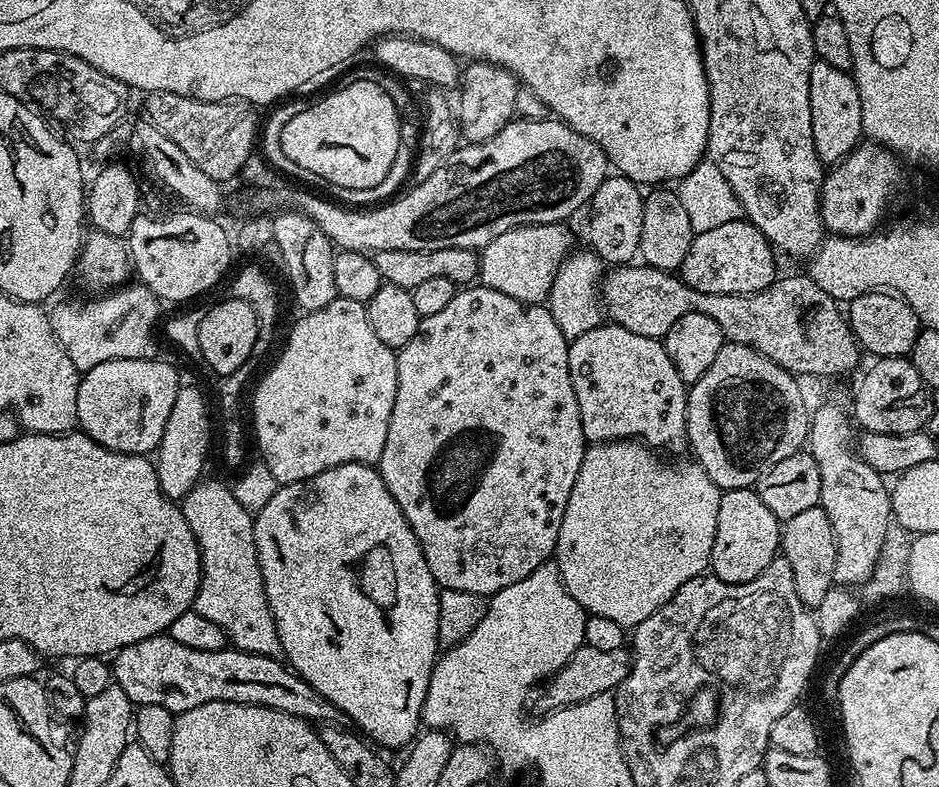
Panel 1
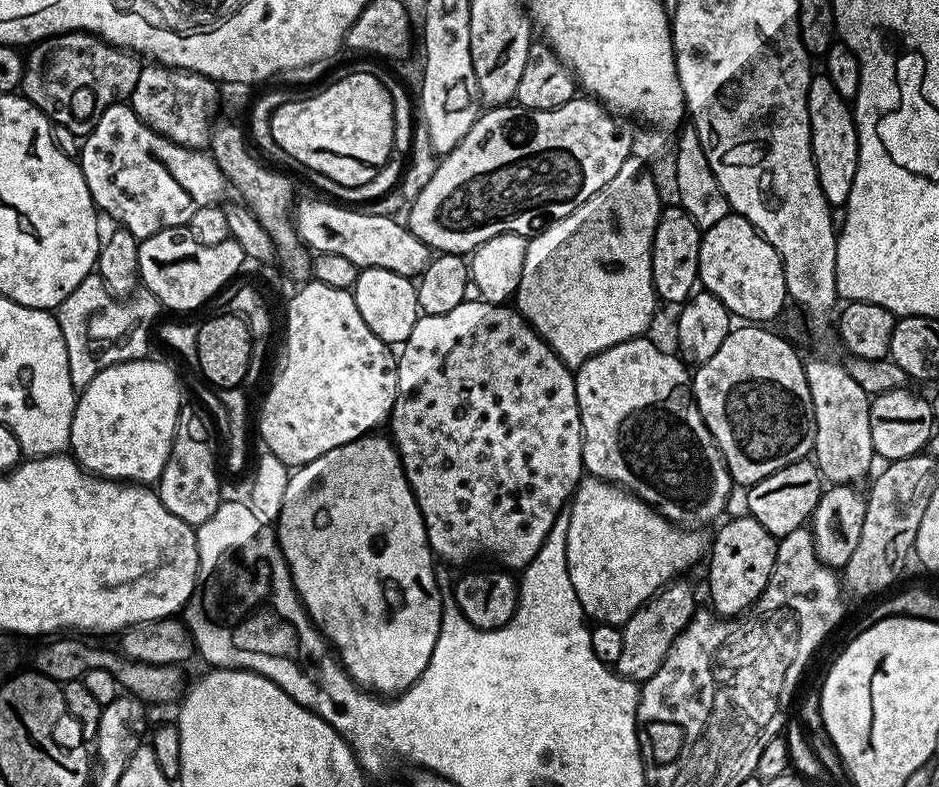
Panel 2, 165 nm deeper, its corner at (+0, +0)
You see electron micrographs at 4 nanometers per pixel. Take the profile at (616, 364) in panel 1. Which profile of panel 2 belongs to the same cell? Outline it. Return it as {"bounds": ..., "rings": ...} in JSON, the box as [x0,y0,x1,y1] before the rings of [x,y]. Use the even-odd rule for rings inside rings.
{"bounds":[575,336,734,530],"rings":[[[639,336],[626,342],[618,342],[618,346],[610,346],[610,350],[602,350],[598,354],[594,354],[594,358],[582,362],[579,368],[575,369],[578,410],[582,418],[584,471],[588,476],[597,476],[600,480],[605,480],[611,484],[619,484],[621,488],[627,488],[632,495],[639,500],[646,501],[651,508],[661,512],[673,524],[689,530],[700,530],[705,527],[703,524],[713,523],[712,525],[715,525],[725,515],[725,513],[723,514],[724,507],[727,506],[728,499],[732,496],[734,481],[726,462],[722,458],[722,450],[718,450],[710,430],[704,425],[704,419],[696,405],[696,399],[692,397],[692,377],[685,361],[679,355],[673,354],[671,356],[670,353],[663,352],[654,341],[648,339],[644,336]]]}

